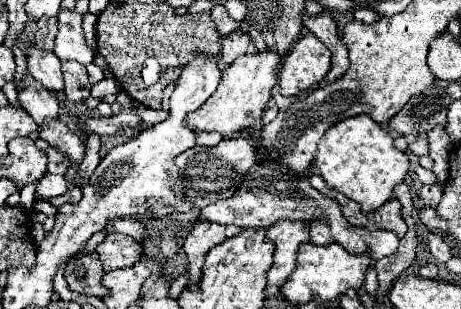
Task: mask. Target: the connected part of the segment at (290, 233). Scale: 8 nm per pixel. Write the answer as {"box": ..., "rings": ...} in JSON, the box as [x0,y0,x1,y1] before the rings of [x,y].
{"box":[267,222,309,290],"rings":[[[277,222],[267,230],[267,240],[275,244],[275,256],[273,256],[273,266],[269,268],[267,276],[267,288],[275,290],[281,288],[283,282],[289,278],[291,270],[295,268],[295,254],[299,244],[309,240],[309,222]]]}

